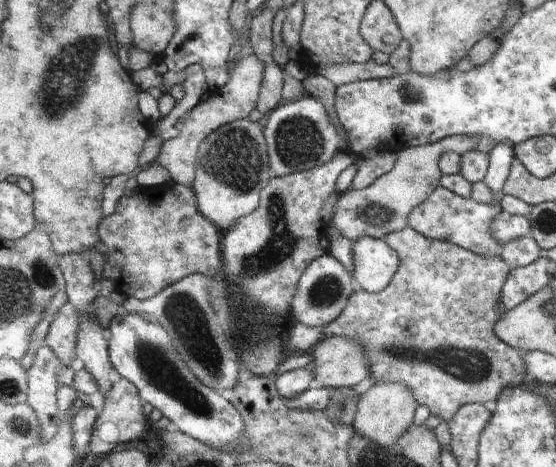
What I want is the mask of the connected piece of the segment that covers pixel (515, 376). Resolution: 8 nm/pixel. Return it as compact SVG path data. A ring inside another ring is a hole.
M405 226L402 230L388 233L383 239L387 245L399 254L400 269L394 275L391 283L379 293L367 293L366 291L358 291L352 295L344 313L336 319L332 324L324 328L308 328L304 325L297 324L289 329L289 334L284 341L282 361L286 361L293 356L312 351L320 339L329 336L345 336L356 338L365 343L366 351L371 361L371 383L382 382L404 382L414 393L419 404L426 404L431 413L435 414L443 421L448 422L460 408L467 404L484 404L491 406L501 397L502 393L508 388L518 388L528 381L528 365L525 360L525 353L522 350L515 349L508 346L506 342L502 341L496 333L497 322L507 313L505 308L501 308L501 300L503 299L504 285L511 274L511 268L507 263L498 256L491 256L490 254L476 254L470 250L460 248L459 246L450 244L446 241L436 241L427 239L424 235L417 233L412 227Z

